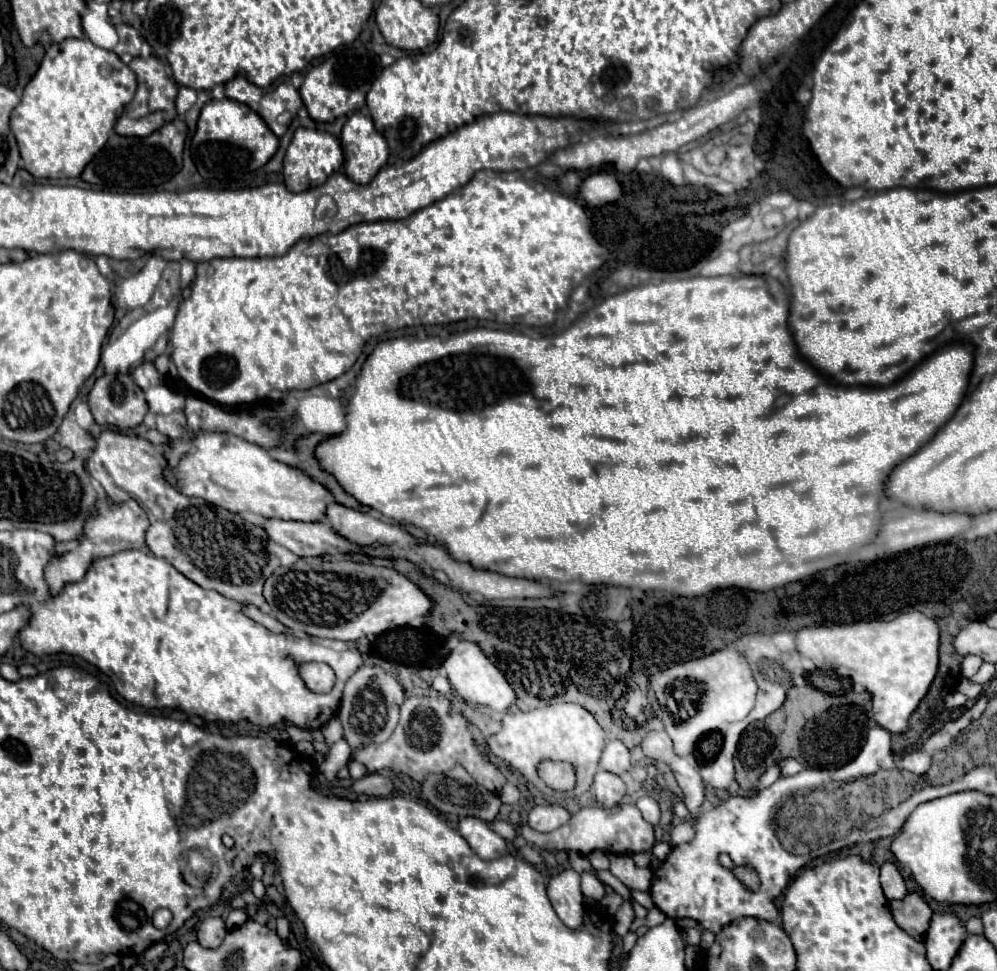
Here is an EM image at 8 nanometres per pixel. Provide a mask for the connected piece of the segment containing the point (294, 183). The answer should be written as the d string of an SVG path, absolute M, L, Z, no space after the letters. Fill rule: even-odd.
M299 127L293 135L291 145L287 147L285 159L283 159L283 175L285 185L291 191L307 191L313 187L323 185L335 171L339 171L343 165L343 149L335 135L317 131L317 129L305 129Z

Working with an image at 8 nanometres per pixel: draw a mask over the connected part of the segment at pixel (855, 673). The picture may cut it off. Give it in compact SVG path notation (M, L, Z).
M909 611L891 621L859 621L851 625L833 625L833 627L805 627L795 633L795 647L803 657L809 657L817 669L835 671L841 677L851 677L853 683L867 689L873 697L875 721L891 733L901 733L907 729L909 715L925 697L937 673L939 627L933 619L925 617L923 613Z

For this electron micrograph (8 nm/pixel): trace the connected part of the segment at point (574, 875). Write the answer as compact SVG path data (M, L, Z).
M563 869L553 875L547 885L547 895L559 919L571 927L581 927L583 921L583 895L579 887L579 873L573 869Z

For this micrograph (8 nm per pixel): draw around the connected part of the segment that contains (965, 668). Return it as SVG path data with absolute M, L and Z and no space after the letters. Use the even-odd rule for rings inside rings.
M967 655L965 659L963 659L963 663L961 663L961 675L963 677L973 677L975 673L977 673L977 669L981 667L981 659L977 657L977 655Z

